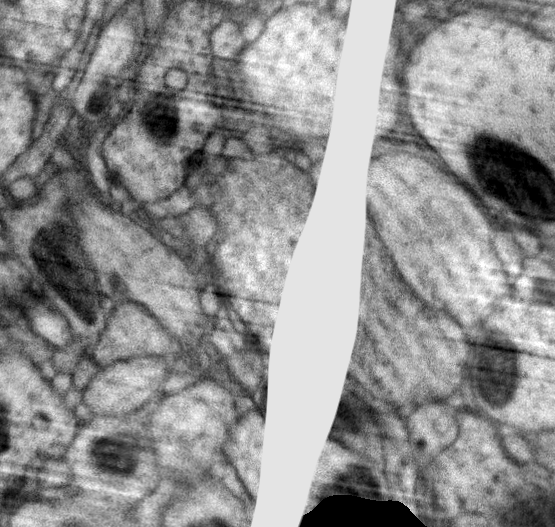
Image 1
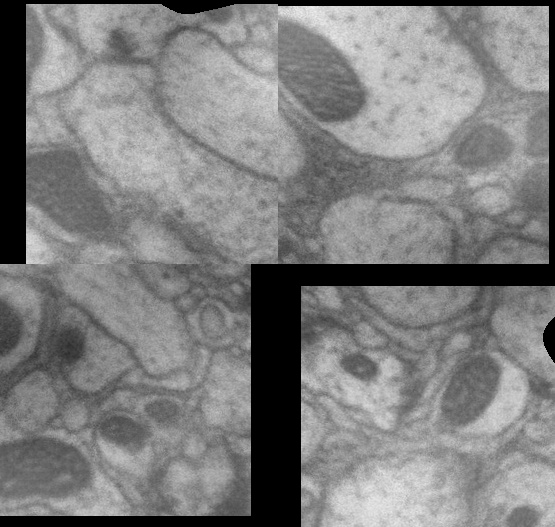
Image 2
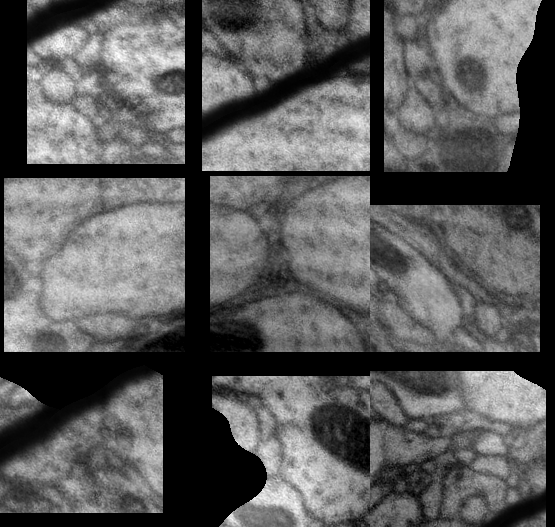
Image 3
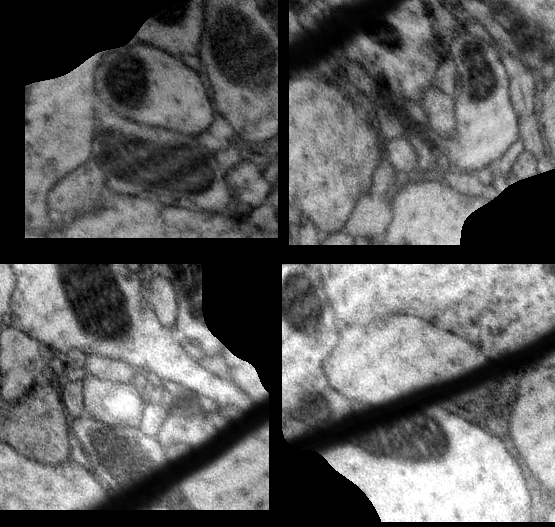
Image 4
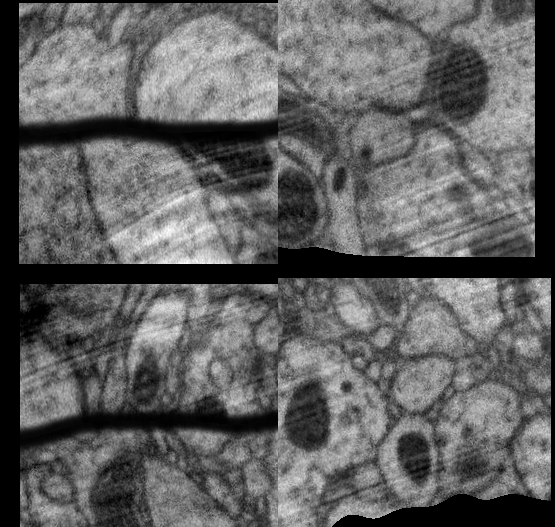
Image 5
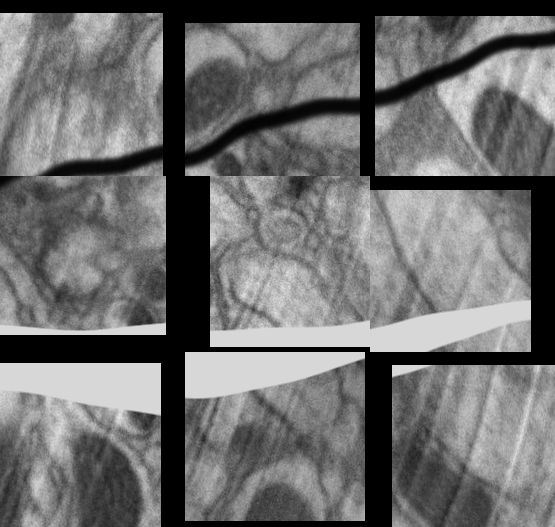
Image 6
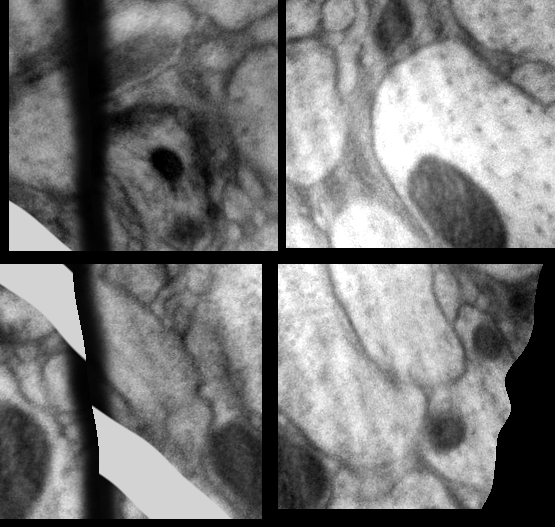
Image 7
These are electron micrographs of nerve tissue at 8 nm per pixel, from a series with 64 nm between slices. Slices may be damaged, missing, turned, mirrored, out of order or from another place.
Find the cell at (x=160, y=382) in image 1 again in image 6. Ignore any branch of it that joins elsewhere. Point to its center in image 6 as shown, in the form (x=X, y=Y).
(x=205, y=481)

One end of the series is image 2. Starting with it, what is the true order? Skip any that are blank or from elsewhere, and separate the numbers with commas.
2, 6, 7, 4, 3, 5, 1

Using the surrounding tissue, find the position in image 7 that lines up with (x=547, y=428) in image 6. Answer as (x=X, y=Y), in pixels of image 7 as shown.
(x=404, y=423)

